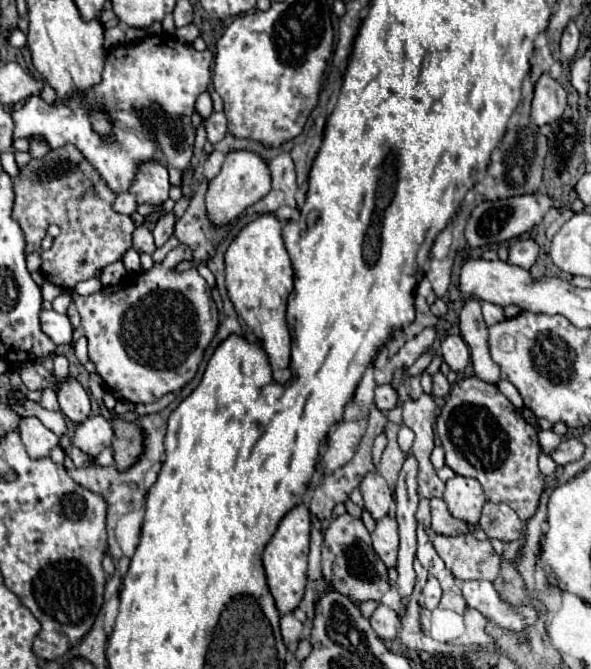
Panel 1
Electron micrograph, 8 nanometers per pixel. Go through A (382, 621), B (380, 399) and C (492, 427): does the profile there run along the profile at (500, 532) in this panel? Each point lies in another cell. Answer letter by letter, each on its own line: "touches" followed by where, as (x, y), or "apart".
A: apart
B: apart
C: touches (509, 507)

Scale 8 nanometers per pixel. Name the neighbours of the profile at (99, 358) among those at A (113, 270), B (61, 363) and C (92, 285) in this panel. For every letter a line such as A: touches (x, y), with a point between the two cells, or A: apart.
A: touches (116, 283)
B: apart
C: touches (90, 293)

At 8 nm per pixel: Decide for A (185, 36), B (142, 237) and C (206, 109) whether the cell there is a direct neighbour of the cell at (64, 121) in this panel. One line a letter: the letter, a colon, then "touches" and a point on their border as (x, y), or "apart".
A: touches (179, 41)
B: apart
C: touches (197, 98)

